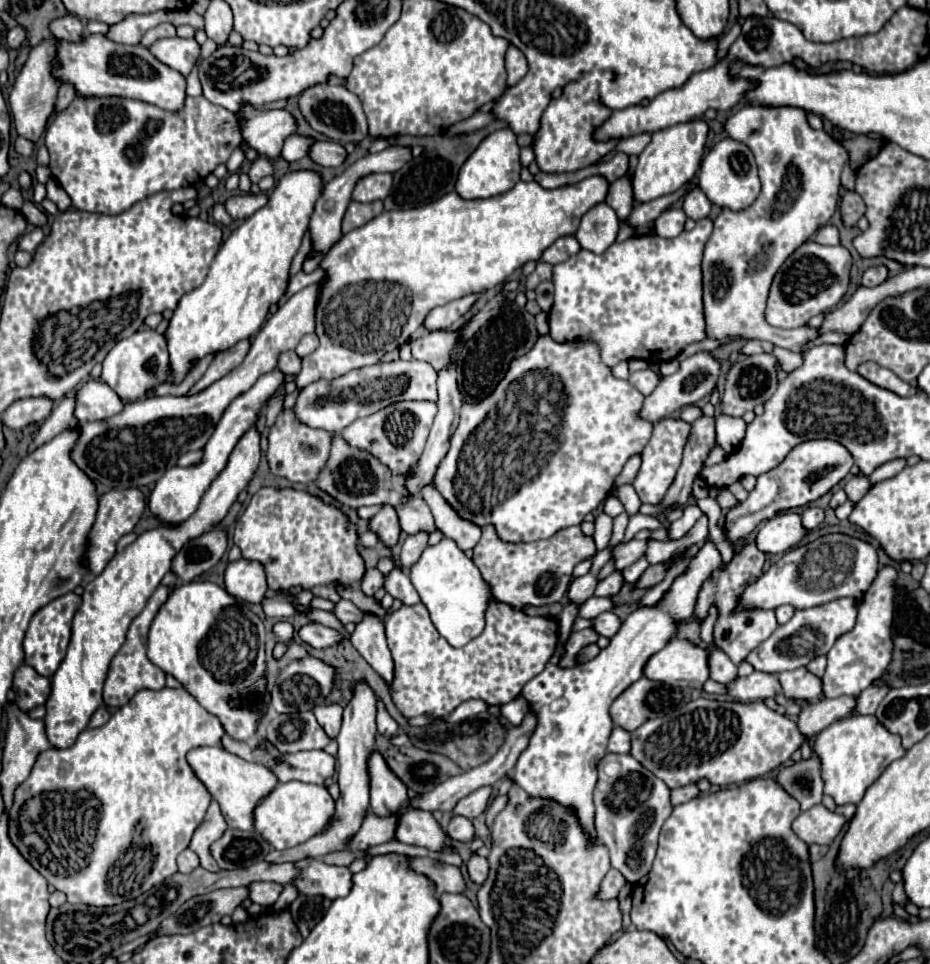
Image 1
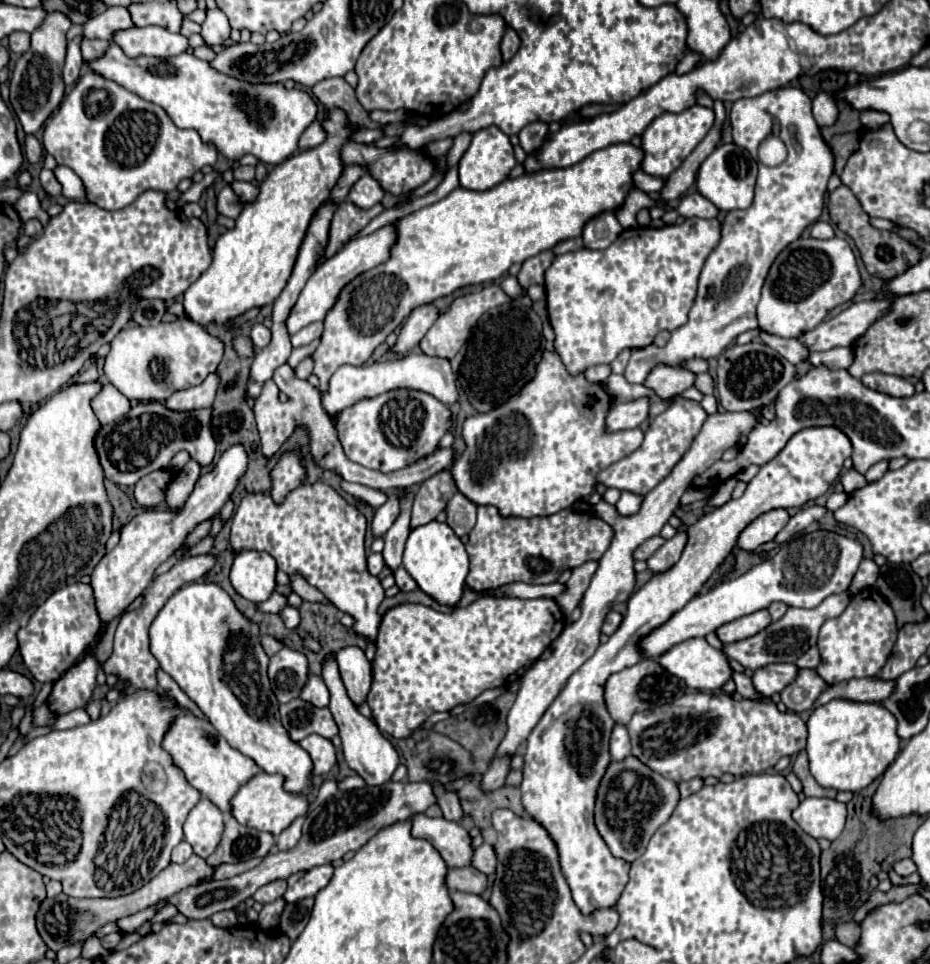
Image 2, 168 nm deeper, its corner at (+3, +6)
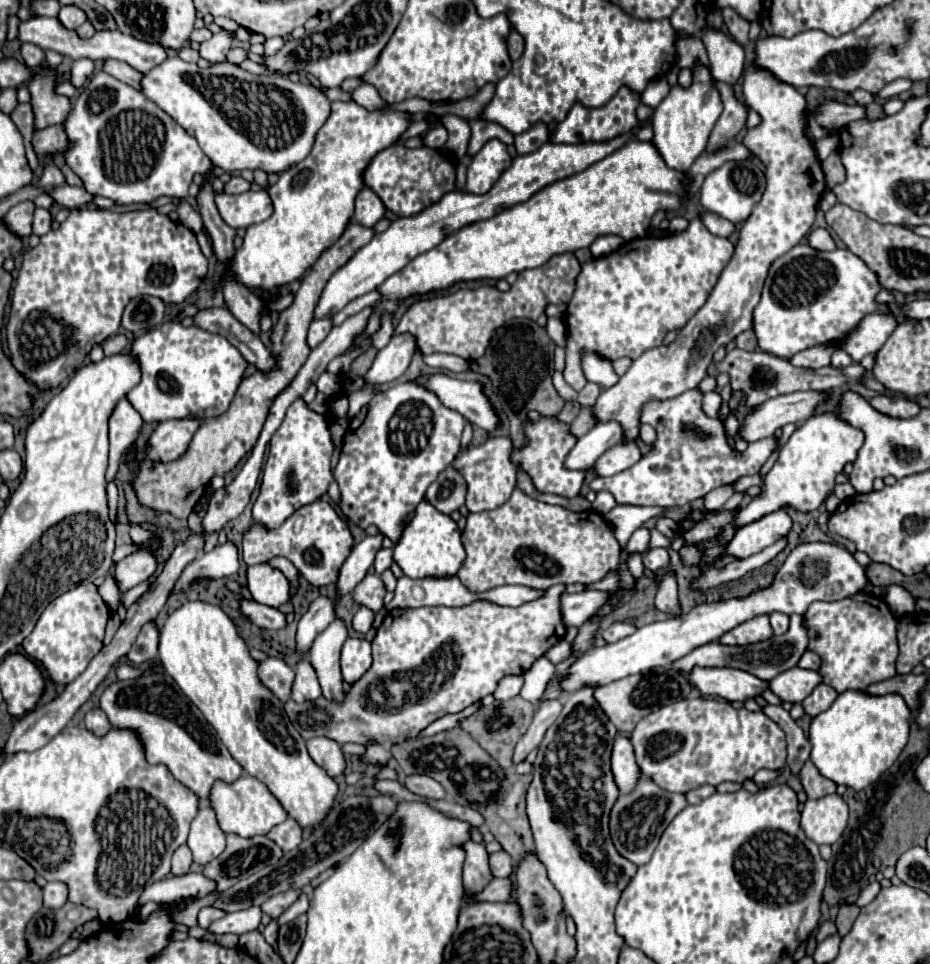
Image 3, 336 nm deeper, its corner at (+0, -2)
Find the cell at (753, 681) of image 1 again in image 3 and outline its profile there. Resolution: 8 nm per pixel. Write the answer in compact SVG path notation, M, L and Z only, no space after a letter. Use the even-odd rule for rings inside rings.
M799 666L789 668L771 680L771 692L775 692L783 702L803 702L817 684L821 684L821 674L817 670L803 670Z

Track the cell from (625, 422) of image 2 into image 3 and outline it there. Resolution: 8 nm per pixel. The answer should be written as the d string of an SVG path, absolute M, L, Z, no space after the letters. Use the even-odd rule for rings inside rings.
M615 422L595 424L585 436L577 440L577 444L565 456L563 466L567 470L591 470L597 458L611 446L619 444L621 438L623 438L623 432L619 424Z

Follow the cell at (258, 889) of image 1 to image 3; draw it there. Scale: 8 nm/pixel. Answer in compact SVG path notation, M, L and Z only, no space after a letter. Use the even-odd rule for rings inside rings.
M287 890L287 892L281 892L281 894L271 896L261 908L263 908L263 912L265 912L267 916L279 918L293 902L297 902L297 898L299 898L297 890Z

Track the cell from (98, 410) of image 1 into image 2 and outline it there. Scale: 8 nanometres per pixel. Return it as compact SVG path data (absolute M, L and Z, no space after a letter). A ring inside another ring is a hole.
M102 380L100 392L92 398L92 410L102 424L108 424L112 420L118 420L124 412L128 412L130 406L128 398L120 394L118 388L114 388L108 380Z

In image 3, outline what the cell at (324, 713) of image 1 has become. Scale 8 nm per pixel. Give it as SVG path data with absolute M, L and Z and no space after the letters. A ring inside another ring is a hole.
M301 658L295 666L295 680L291 686L291 698L295 702L305 702L305 700L315 700L321 696L321 688L315 676L315 670L307 658Z

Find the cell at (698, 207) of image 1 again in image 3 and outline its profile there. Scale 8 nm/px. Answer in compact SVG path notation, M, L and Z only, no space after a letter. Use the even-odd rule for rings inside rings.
M705 212L701 220L703 220L703 224L709 228L709 232L715 234L715 236L729 238L729 236L735 232L735 224L729 222L729 220L725 220L725 218L721 218L721 216L717 216L717 214Z

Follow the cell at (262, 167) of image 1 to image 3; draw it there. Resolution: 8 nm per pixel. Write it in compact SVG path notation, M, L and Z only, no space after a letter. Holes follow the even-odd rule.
M233 176L227 184L225 184L225 192L227 194L241 194L241 192L247 192L249 190L249 182L243 180L241 176Z

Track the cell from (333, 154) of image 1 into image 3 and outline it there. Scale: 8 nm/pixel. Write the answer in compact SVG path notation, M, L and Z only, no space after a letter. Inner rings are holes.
M393 144L381 150L365 170L365 184L383 200L385 208L397 216L419 214L455 190L455 182L455 162L445 152L427 146L411 150L403 144Z

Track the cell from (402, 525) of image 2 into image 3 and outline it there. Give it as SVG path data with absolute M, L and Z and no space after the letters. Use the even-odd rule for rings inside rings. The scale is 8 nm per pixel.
M409 380L377 394L349 422L335 482L341 490L339 508L359 528L375 524L393 542L403 532L403 518L423 500L427 486L461 450L465 418L443 406L435 392Z

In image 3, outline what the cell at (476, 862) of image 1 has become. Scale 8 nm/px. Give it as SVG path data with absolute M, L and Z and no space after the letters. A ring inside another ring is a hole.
M505 850L491 854L489 856L489 864L491 864L493 876L497 876L497 878L507 878L513 872L513 860Z

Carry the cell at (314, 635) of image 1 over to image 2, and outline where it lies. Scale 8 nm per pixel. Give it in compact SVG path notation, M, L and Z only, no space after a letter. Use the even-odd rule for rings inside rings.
M286 606L286 608L280 612L280 616L282 616L286 628L298 628L298 624L300 624L300 612L298 612L296 608Z

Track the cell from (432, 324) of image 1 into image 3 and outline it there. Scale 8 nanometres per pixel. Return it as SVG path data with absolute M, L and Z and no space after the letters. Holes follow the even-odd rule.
M411 334L393 336L391 342L377 352L363 380L367 384L385 384L397 380L407 370L413 352L415 352L415 338Z

